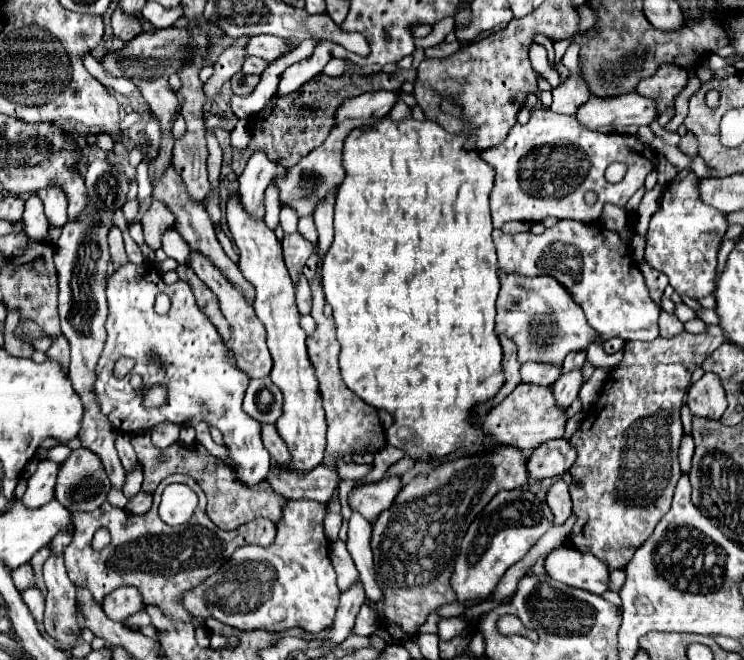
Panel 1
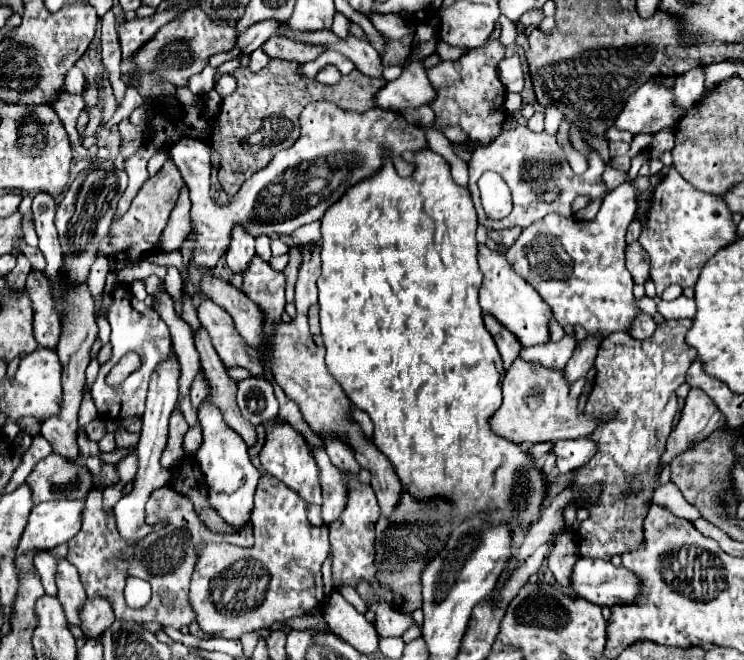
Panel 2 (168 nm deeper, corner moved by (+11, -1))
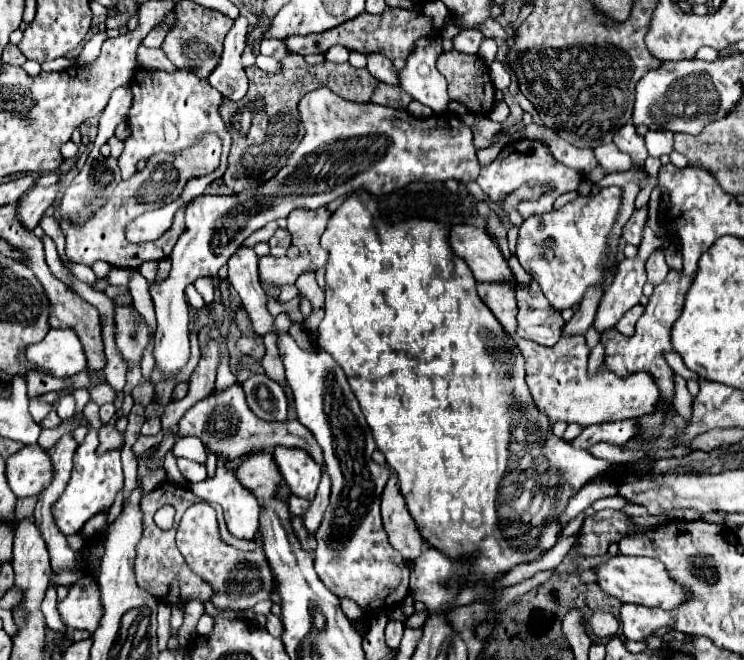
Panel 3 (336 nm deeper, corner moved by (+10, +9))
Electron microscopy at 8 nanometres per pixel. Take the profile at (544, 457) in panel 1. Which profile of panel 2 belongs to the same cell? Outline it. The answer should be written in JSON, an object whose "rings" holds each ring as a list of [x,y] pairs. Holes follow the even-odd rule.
{"rings":[[[576,438],[576,440],[558,440],[552,446],[552,452],[558,458],[558,470],[560,474],[572,472],[574,468],[580,468],[580,464],[586,464],[592,458],[592,452],[596,452],[596,444],[588,438]]]}

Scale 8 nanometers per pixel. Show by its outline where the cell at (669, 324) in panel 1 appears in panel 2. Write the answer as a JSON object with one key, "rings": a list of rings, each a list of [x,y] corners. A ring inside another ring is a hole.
{"rings":[[[642,314],[640,320],[636,320],[636,324],[632,326],[630,336],[638,338],[638,340],[644,340],[644,338],[650,338],[654,332],[656,332],[656,322],[654,322],[654,318],[648,316],[648,314]]]}

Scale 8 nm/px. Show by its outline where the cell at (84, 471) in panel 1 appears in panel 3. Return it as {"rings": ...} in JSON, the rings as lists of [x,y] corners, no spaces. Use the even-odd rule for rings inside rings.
{"rings":[[[37,444],[23,446],[5,460],[5,476],[17,498],[37,496],[53,476],[49,454]]]}

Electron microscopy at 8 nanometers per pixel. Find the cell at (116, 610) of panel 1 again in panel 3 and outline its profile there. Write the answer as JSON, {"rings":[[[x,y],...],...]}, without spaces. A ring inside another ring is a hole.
{"rings":[[[91,576],[81,578],[77,586],[69,588],[69,594],[63,602],[57,604],[61,620],[65,626],[73,630],[89,630],[97,628],[101,620],[101,600],[97,594],[97,582]]]}

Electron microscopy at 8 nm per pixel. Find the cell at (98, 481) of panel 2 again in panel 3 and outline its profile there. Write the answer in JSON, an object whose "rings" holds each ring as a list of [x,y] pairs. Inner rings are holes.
{"rings":[[[89,428],[85,440],[77,446],[75,458],[73,458],[73,474],[67,484],[67,490],[63,496],[57,500],[53,506],[53,516],[57,520],[57,526],[61,528],[63,534],[77,534],[83,524],[93,518],[95,514],[107,512],[111,504],[115,502],[117,492],[123,488],[123,470],[121,470],[121,452],[119,450],[109,450],[103,454],[97,454],[99,448],[99,438],[97,430]]]}

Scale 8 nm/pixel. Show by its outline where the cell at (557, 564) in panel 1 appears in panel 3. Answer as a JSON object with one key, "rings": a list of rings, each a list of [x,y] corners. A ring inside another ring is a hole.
{"rings":[[[615,556],[597,568],[597,578],[599,578],[599,586],[607,594],[619,598],[621,602],[633,602],[633,604],[643,604],[651,608],[659,606],[663,610],[673,610],[691,598],[691,592],[679,582],[675,582],[665,570],[665,566],[653,558]]]}

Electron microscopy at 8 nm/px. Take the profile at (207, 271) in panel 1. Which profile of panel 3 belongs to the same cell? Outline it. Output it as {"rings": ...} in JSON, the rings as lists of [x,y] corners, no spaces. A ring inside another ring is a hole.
{"rings":[[[243,336],[243,340],[237,342],[237,348],[241,350],[241,354],[251,356],[255,360],[261,360],[265,356],[265,346],[261,336]]]}

